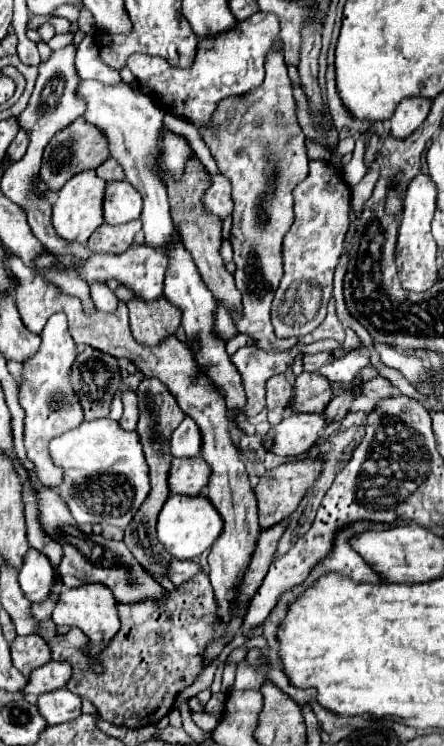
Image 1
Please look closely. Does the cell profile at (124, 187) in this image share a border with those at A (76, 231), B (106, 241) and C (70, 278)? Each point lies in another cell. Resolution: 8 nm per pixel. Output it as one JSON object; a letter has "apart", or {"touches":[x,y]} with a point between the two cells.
{"A":{"touches":[102,202]},"B":{"touches":[122,222]},"C":"apart"}

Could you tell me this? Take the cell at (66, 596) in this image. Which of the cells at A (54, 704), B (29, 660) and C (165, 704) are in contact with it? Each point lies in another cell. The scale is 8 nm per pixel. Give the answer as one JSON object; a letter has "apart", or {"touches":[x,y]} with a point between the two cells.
{"A":"apart","B":"apart","C":{"touches":[103,649]}}

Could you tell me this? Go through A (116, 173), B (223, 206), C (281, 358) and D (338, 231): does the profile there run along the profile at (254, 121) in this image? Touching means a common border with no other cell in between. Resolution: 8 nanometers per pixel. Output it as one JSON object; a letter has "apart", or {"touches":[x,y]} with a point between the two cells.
{"A":"apart","B":{"touches":[230,191]},"C":{"touches":[274,351]},"D":{"touches":[282,260]}}

